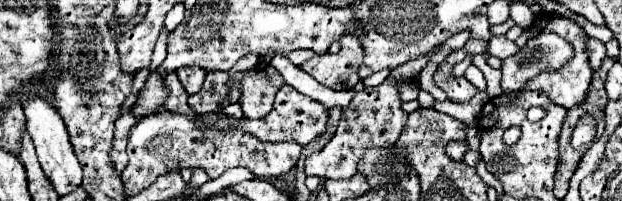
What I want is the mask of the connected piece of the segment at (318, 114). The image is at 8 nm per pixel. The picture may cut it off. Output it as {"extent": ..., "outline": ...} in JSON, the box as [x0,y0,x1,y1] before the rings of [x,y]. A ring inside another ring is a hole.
{"extent":[202,84,328,144],"outline":[[[284,84],[276,96],[273,108],[262,120],[248,120],[248,118],[232,118],[220,112],[208,112],[208,122],[202,122],[204,128],[218,128],[220,132],[234,128],[244,128],[244,132],[254,134],[262,142],[298,142],[298,144],[308,144],[314,138],[318,138],[322,132],[326,132],[326,120],[328,120],[328,110],[320,104],[310,100],[308,96],[300,94],[294,90],[290,84]]]}

